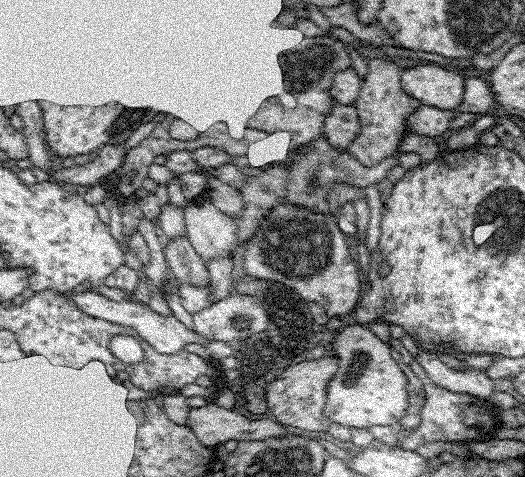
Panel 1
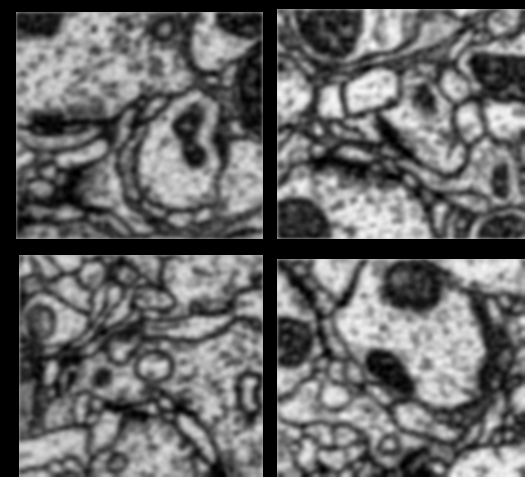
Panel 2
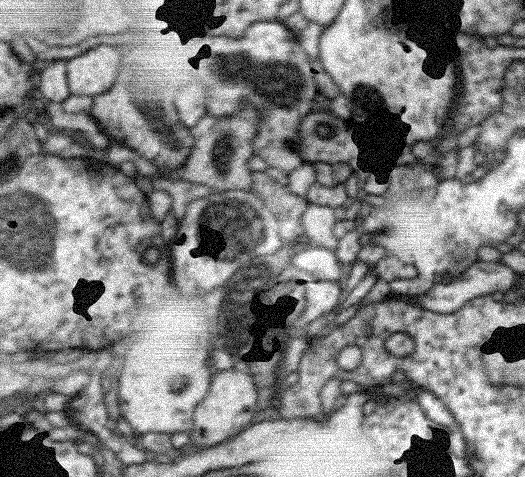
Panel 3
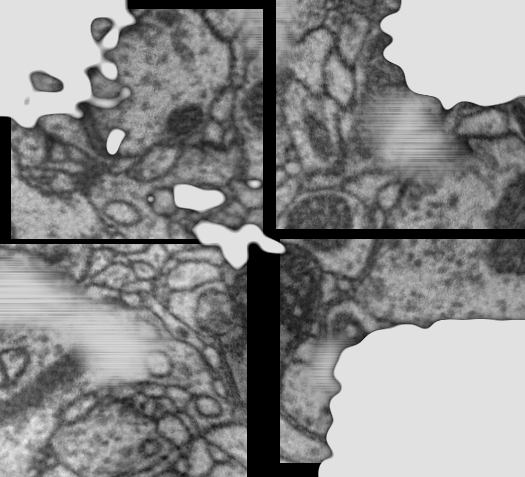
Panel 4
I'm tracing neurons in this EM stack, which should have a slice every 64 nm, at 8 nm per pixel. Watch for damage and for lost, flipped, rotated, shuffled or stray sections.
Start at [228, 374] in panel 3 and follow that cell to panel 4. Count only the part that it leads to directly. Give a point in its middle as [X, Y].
[303, 395]

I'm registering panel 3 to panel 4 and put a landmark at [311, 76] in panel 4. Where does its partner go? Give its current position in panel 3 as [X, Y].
[222, 86]

